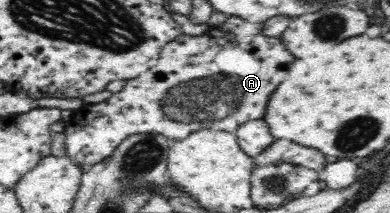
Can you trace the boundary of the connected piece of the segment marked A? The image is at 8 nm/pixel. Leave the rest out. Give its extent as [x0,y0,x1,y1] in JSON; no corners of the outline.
[63,16,296,170]

